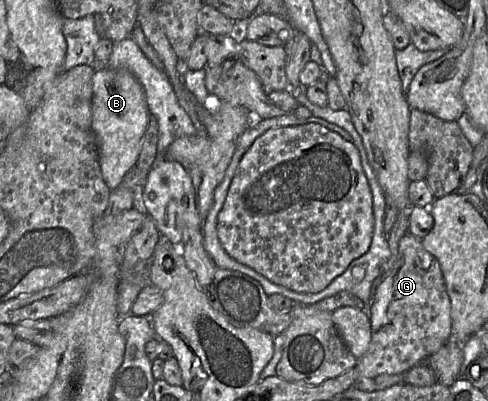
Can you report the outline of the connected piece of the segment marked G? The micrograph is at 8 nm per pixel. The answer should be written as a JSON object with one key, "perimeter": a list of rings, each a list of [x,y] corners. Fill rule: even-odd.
{"perimeter":[[[410,232],[400,239],[394,268],[377,287],[367,314],[371,341],[364,355],[357,359],[358,379],[404,374],[451,338],[450,301],[440,265]]]}

